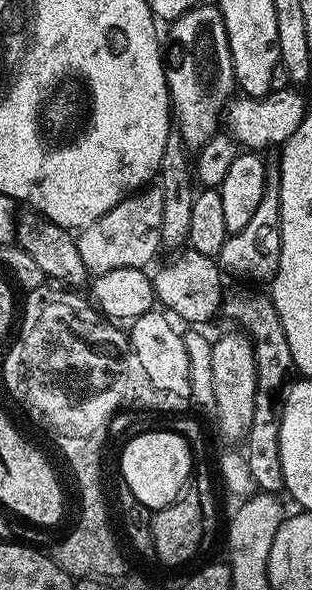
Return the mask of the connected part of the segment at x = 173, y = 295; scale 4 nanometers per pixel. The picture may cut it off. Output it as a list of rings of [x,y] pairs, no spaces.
[[[190,247],[178,251],[174,256],[177,257],[170,264],[165,264],[157,273],[155,271],[152,273],[156,303],[172,313],[178,321],[181,319],[189,324],[205,324],[223,308],[223,291],[221,292],[223,269],[214,257],[199,254]]]

